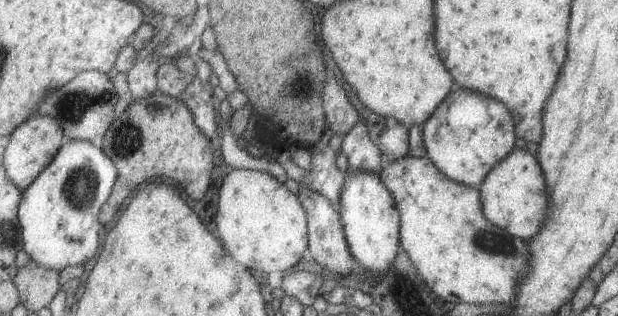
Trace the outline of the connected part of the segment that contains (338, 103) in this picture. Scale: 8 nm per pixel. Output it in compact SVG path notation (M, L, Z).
M329 79L323 87L322 108L332 137L345 135L360 120L335 79Z

